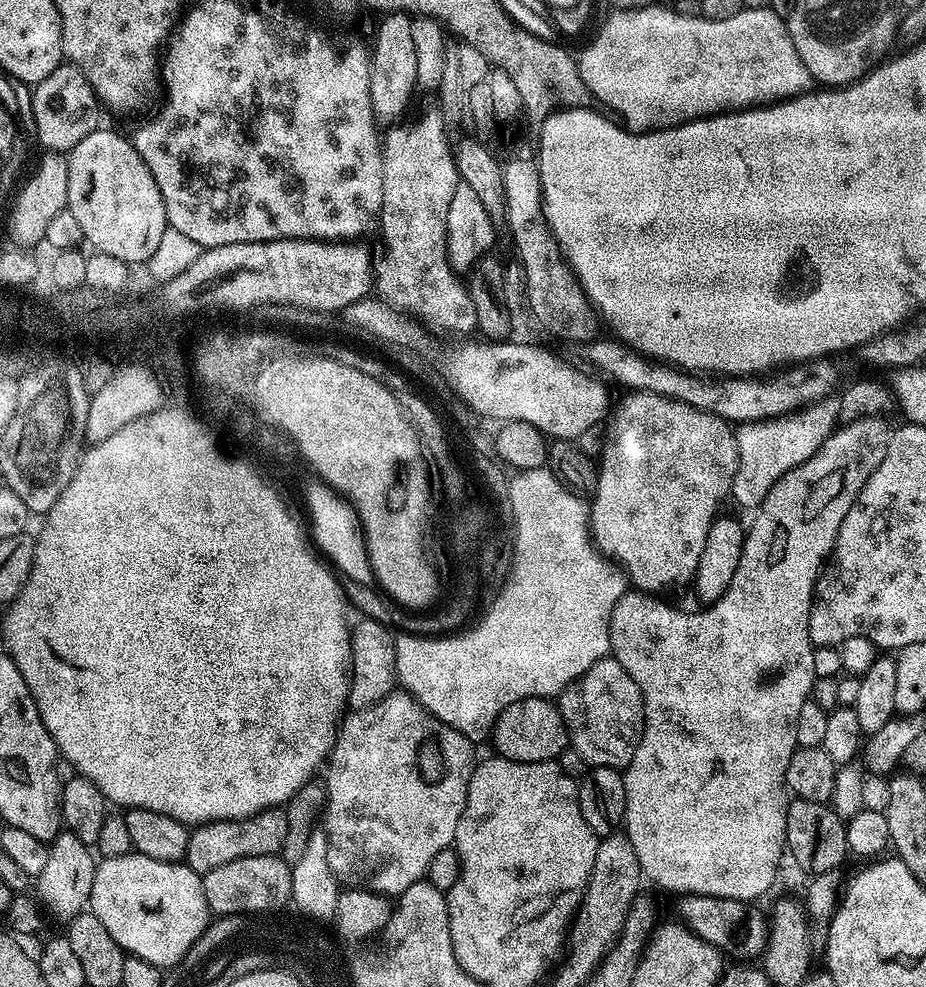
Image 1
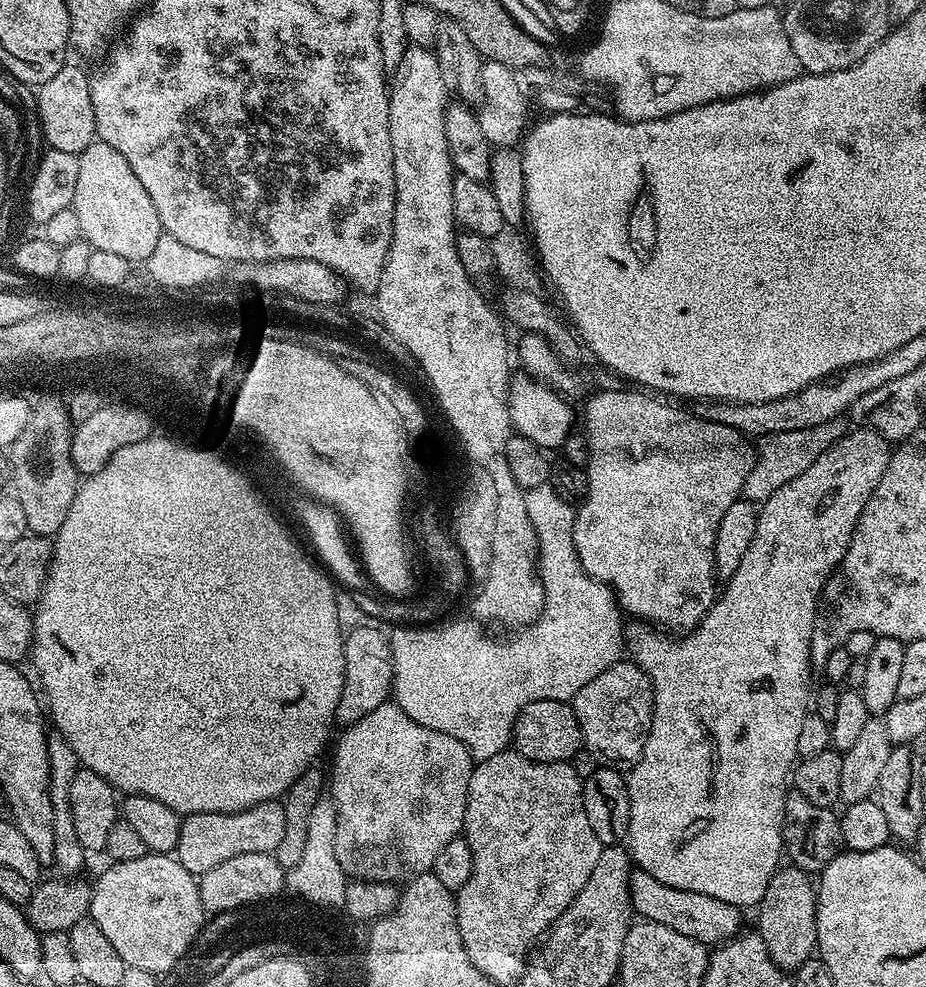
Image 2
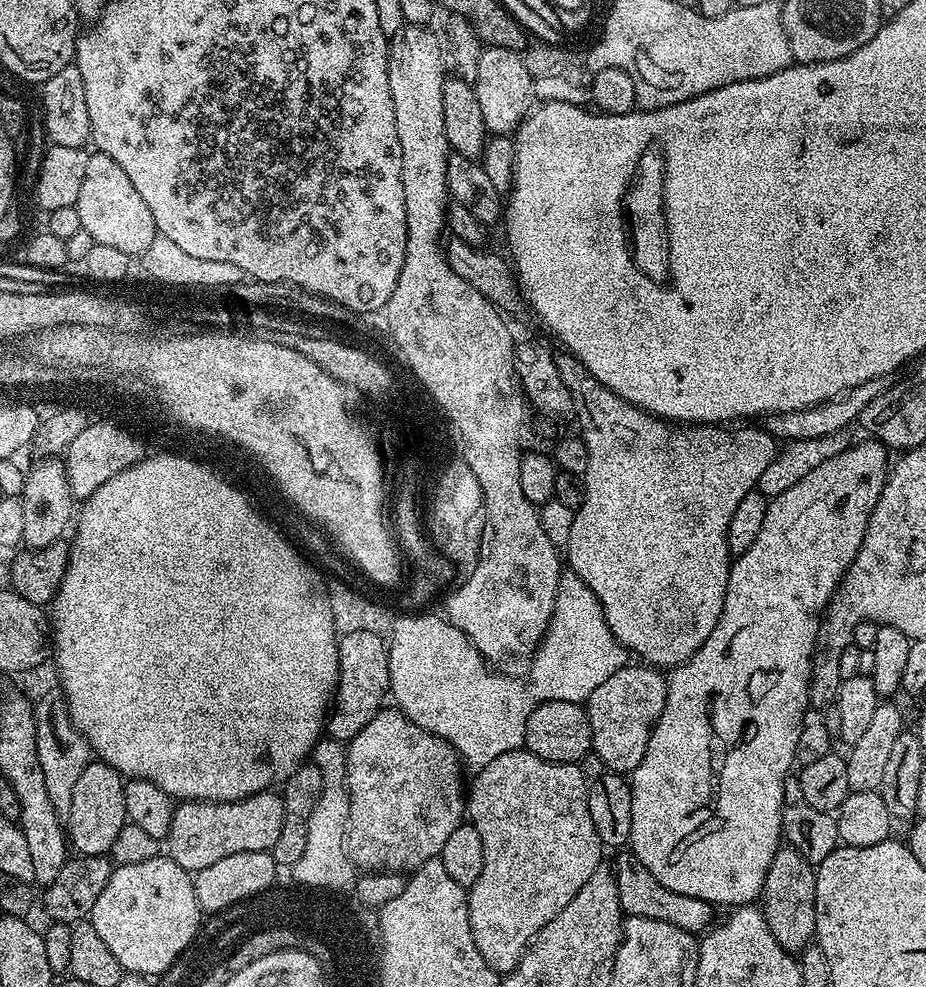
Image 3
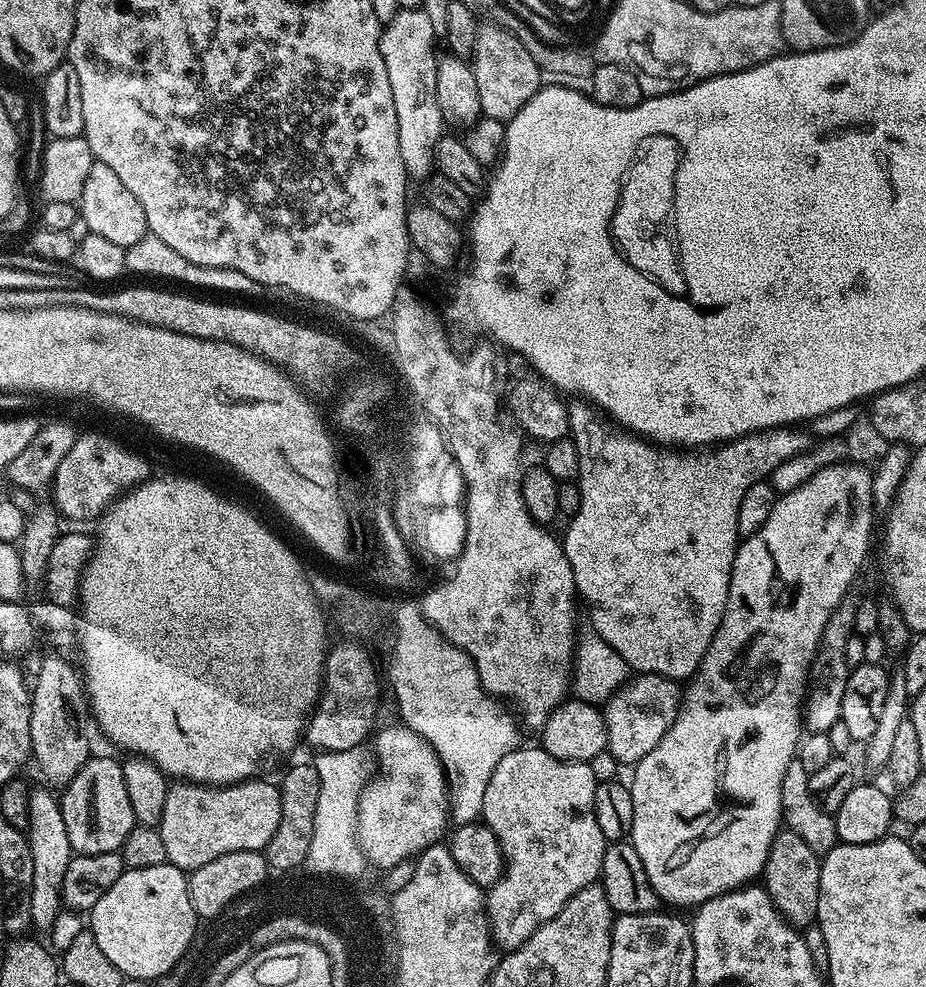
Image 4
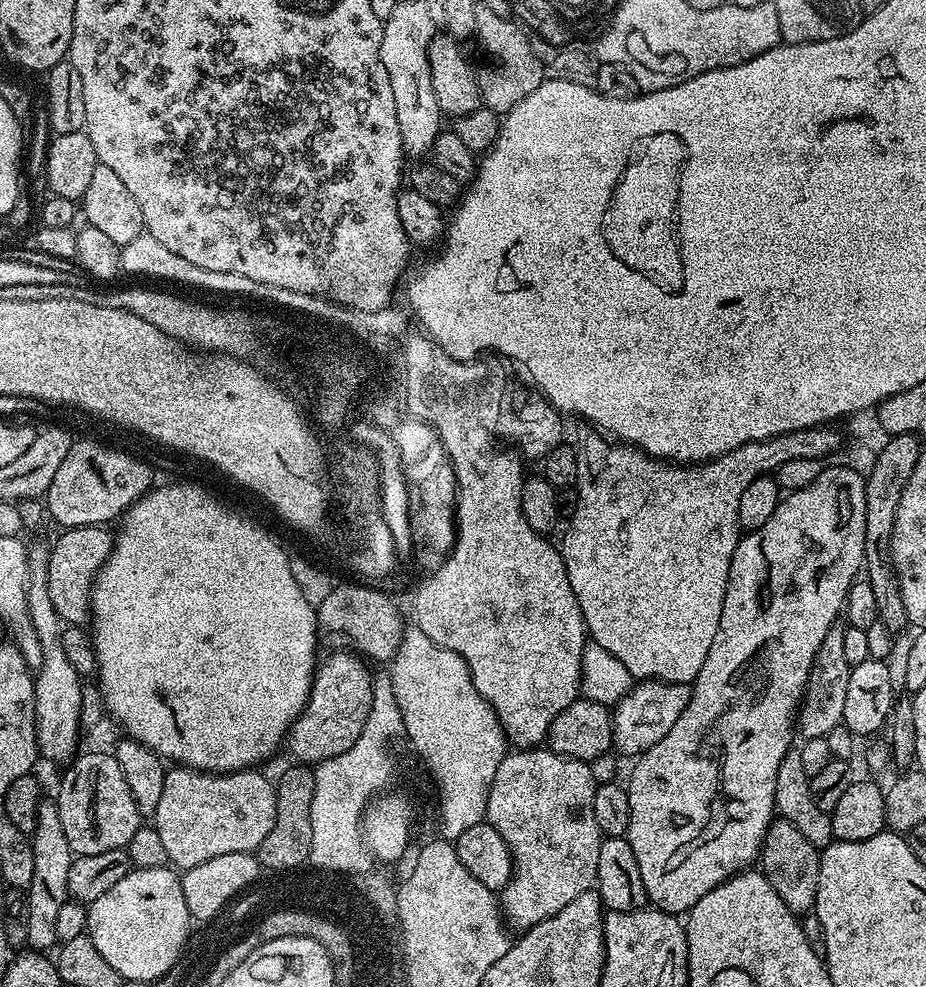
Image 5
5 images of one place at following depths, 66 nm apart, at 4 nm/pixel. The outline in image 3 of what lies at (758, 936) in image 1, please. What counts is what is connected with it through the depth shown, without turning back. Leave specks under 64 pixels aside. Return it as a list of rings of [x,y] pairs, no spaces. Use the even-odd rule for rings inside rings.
[[[631,850],[621,851],[617,856],[620,857],[617,858],[616,864],[611,865],[611,870],[618,886],[618,902],[625,917],[658,919],[693,934],[703,934],[712,927],[713,905],[707,904],[702,898],[690,898],[690,894],[674,894],[674,890],[666,890],[666,886],[662,886],[658,878],[654,878],[654,874],[650,874],[650,870],[646,870],[646,866],[638,862]]]

